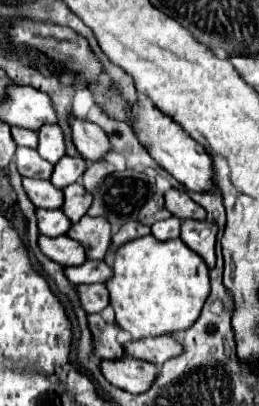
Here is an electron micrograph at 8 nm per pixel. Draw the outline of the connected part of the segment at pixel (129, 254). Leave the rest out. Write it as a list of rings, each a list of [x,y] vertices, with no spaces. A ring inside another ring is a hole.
[[[152,234],[134,238],[132,242],[126,242],[116,250],[112,272],[114,272],[112,278],[108,278],[106,282],[106,288],[110,292],[110,306],[116,312],[116,324],[122,330],[128,330],[134,340],[172,334],[176,330],[184,330],[192,326],[210,292],[210,278],[208,278],[208,268],[204,260],[188,246],[184,246],[180,238],[166,240],[166,242],[156,240]]]

